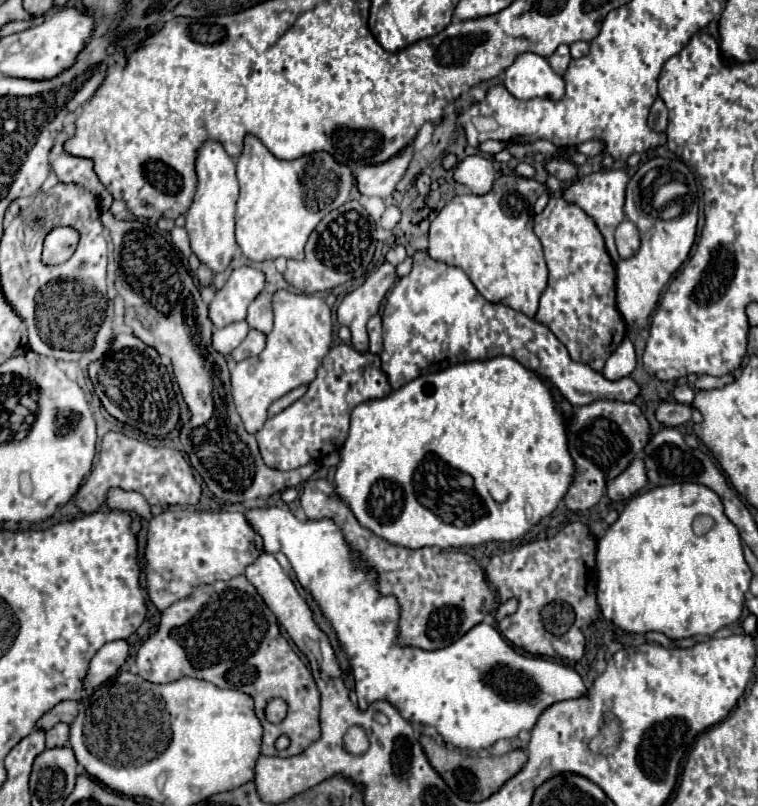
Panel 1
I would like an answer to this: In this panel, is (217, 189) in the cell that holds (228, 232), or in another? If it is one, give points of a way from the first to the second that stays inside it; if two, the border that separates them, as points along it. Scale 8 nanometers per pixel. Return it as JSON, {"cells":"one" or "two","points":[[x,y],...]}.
{"cells":"one","points":[[227,211]]}

